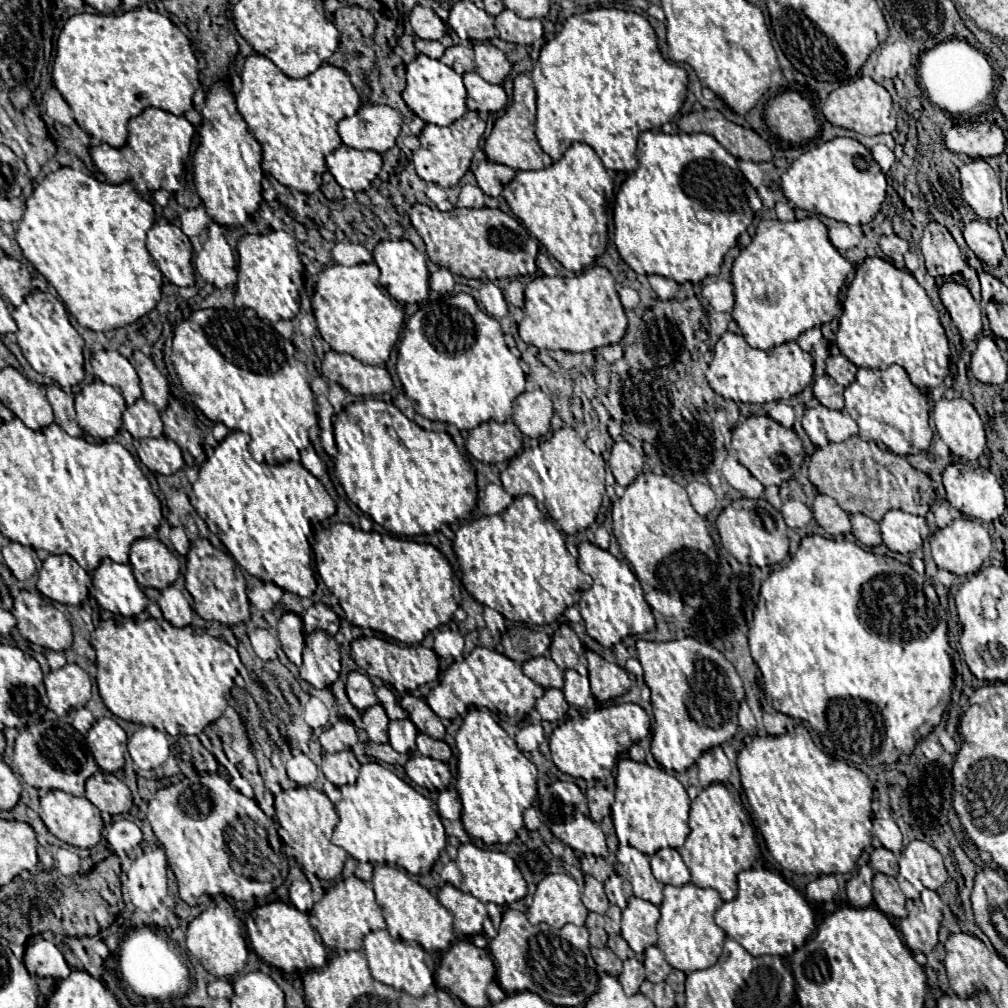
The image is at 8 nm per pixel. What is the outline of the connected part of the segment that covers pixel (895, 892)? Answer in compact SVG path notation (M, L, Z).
M876 874L874 876L874 884L872 884L872 896L874 896L874 904L886 914L892 916L896 920L902 920L904 916L908 916L906 912L906 898L898 888L896 878L886 876L886 874Z

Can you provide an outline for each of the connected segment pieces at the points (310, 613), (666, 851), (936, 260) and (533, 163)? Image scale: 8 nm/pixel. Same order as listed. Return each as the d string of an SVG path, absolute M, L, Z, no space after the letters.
M318 602L314 606L310 606L304 616L302 616L302 622L304 622L304 632L310 634L314 630L324 630L326 634L334 636L340 628L340 620L338 616L332 612L330 606Z
M662 848L652 858L652 874L658 882L670 886L684 886L690 882L690 872L682 862L682 856L674 848Z
M930 222L924 228L924 236L920 240L920 250L922 250L922 256L926 260L926 270L932 276L948 278L948 276L954 274L954 281L958 284L976 286L976 289L970 289L970 291L980 292L976 296L973 295L973 298L980 303L981 286L979 288L979 278L972 276L965 280L966 256L962 254L956 240L952 238L952 234L942 224Z
M518 74L514 80L514 100L506 108L504 116L496 120L492 134L486 138L484 152L490 162L506 164L512 170L542 170L550 168L552 160L548 154L542 152L540 144L534 136L534 122L536 122L536 90L528 74Z

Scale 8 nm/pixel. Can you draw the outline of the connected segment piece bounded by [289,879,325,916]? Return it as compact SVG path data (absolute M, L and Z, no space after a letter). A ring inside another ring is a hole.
M307 879L294 881L289 887L290 903L298 910L308 912L312 916L312 912L309 911L324 896L325 891L322 889L321 892L318 893L318 891L314 890Z

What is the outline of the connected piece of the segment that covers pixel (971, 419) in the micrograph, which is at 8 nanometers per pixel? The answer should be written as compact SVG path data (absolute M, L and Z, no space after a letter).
M942 398L934 406L934 424L952 454L976 462L986 450L984 424L974 406L964 398Z

